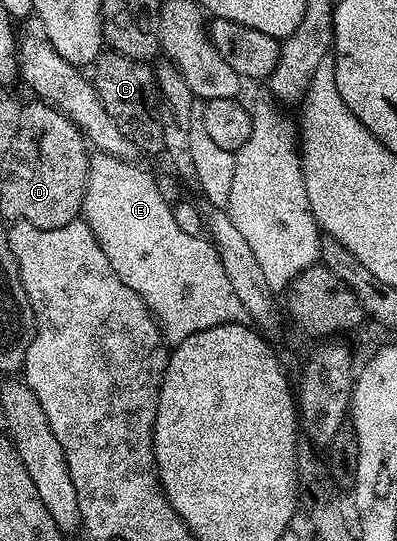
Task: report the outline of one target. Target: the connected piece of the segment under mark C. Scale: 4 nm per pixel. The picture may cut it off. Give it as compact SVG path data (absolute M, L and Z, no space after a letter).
M102 50L97 62L92 64L91 82L97 90L99 101L115 121L119 133L127 137L127 141L134 148L141 151L164 152L164 129L159 114L159 96L154 82L154 68L136 59L128 59L118 51Z

